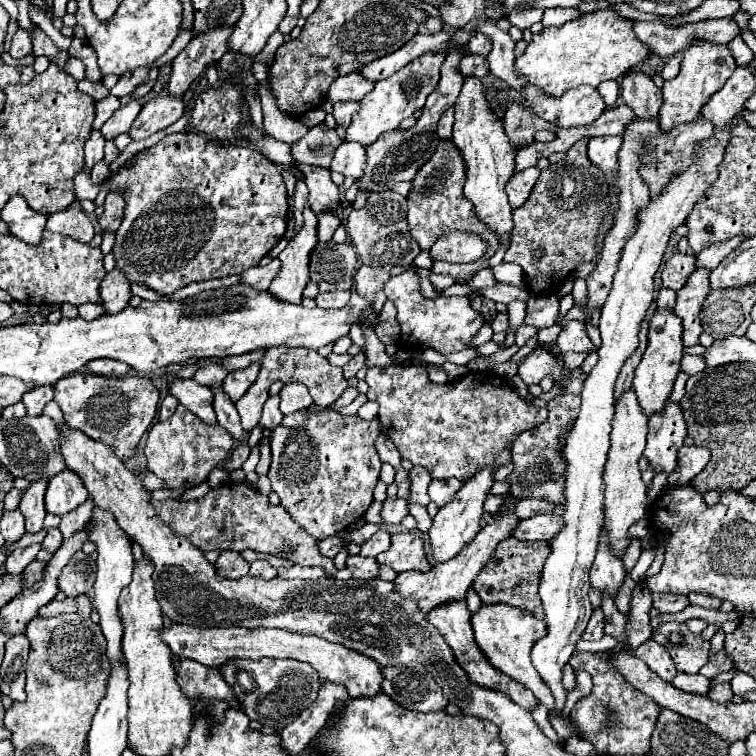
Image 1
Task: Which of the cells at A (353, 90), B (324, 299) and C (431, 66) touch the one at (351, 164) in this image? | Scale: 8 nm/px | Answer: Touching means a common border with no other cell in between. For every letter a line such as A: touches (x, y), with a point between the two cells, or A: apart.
A: apart
B: apart
C: touches (356, 143)

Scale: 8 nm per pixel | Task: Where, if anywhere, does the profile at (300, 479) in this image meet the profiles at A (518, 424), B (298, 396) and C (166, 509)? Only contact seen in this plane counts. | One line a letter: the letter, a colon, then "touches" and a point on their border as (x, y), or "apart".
A: touches (380, 423)
B: touches (297, 411)
C: touches (298, 523)

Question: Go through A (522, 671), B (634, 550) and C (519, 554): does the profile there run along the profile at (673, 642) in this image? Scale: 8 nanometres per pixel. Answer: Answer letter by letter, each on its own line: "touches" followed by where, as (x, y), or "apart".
A: apart
B: apart
C: apart

